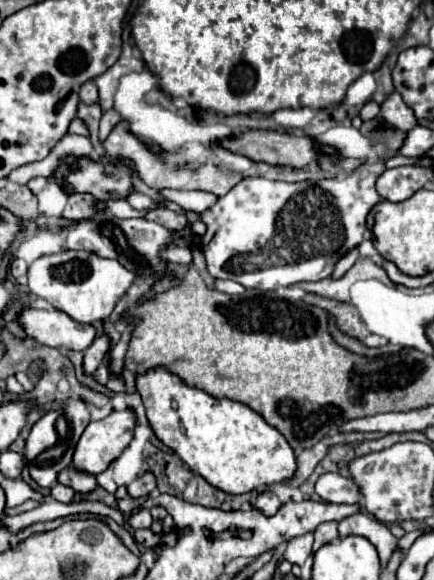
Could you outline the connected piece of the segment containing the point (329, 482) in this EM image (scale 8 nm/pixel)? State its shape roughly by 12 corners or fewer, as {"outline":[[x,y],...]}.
{"outline":[[323,473],[315,493],[327,503],[359,503],[359,487]]}

